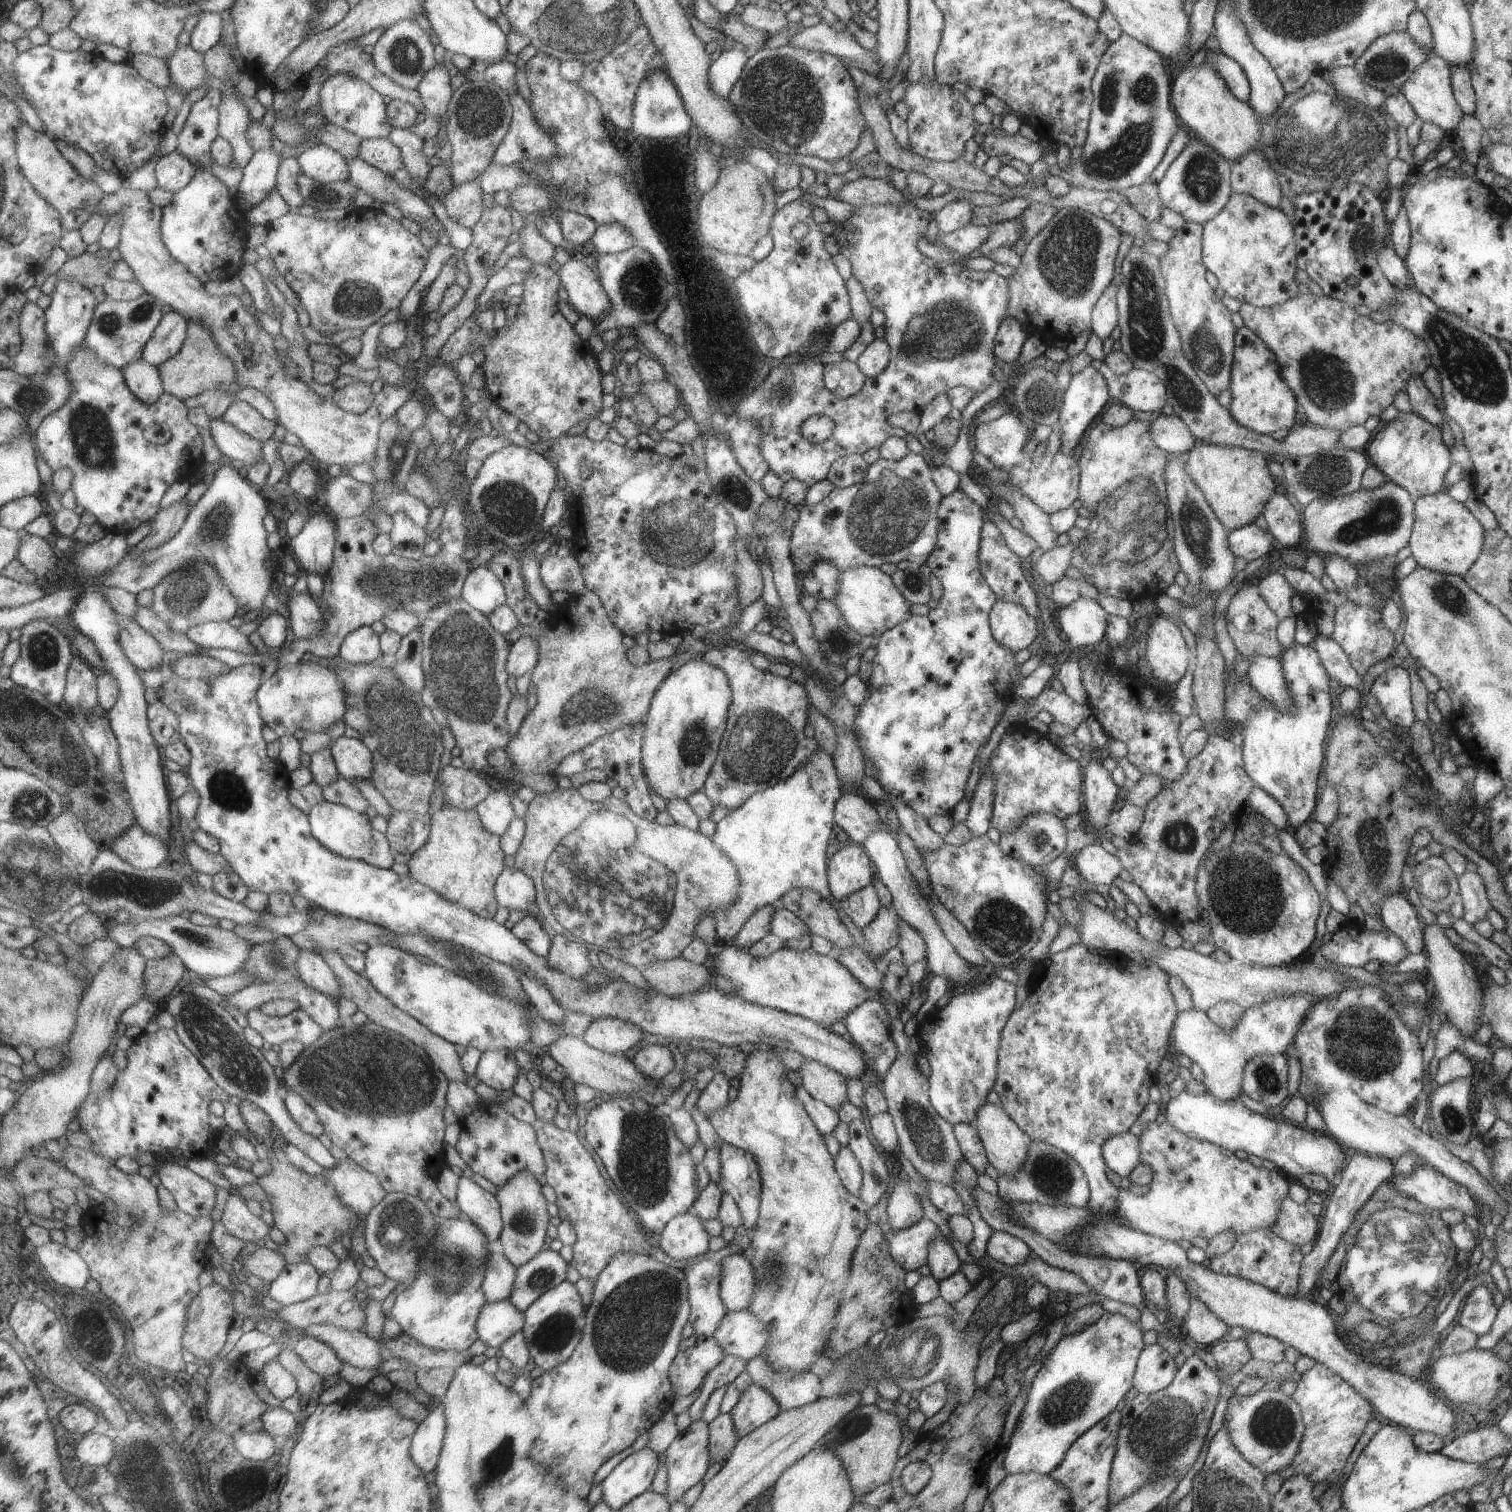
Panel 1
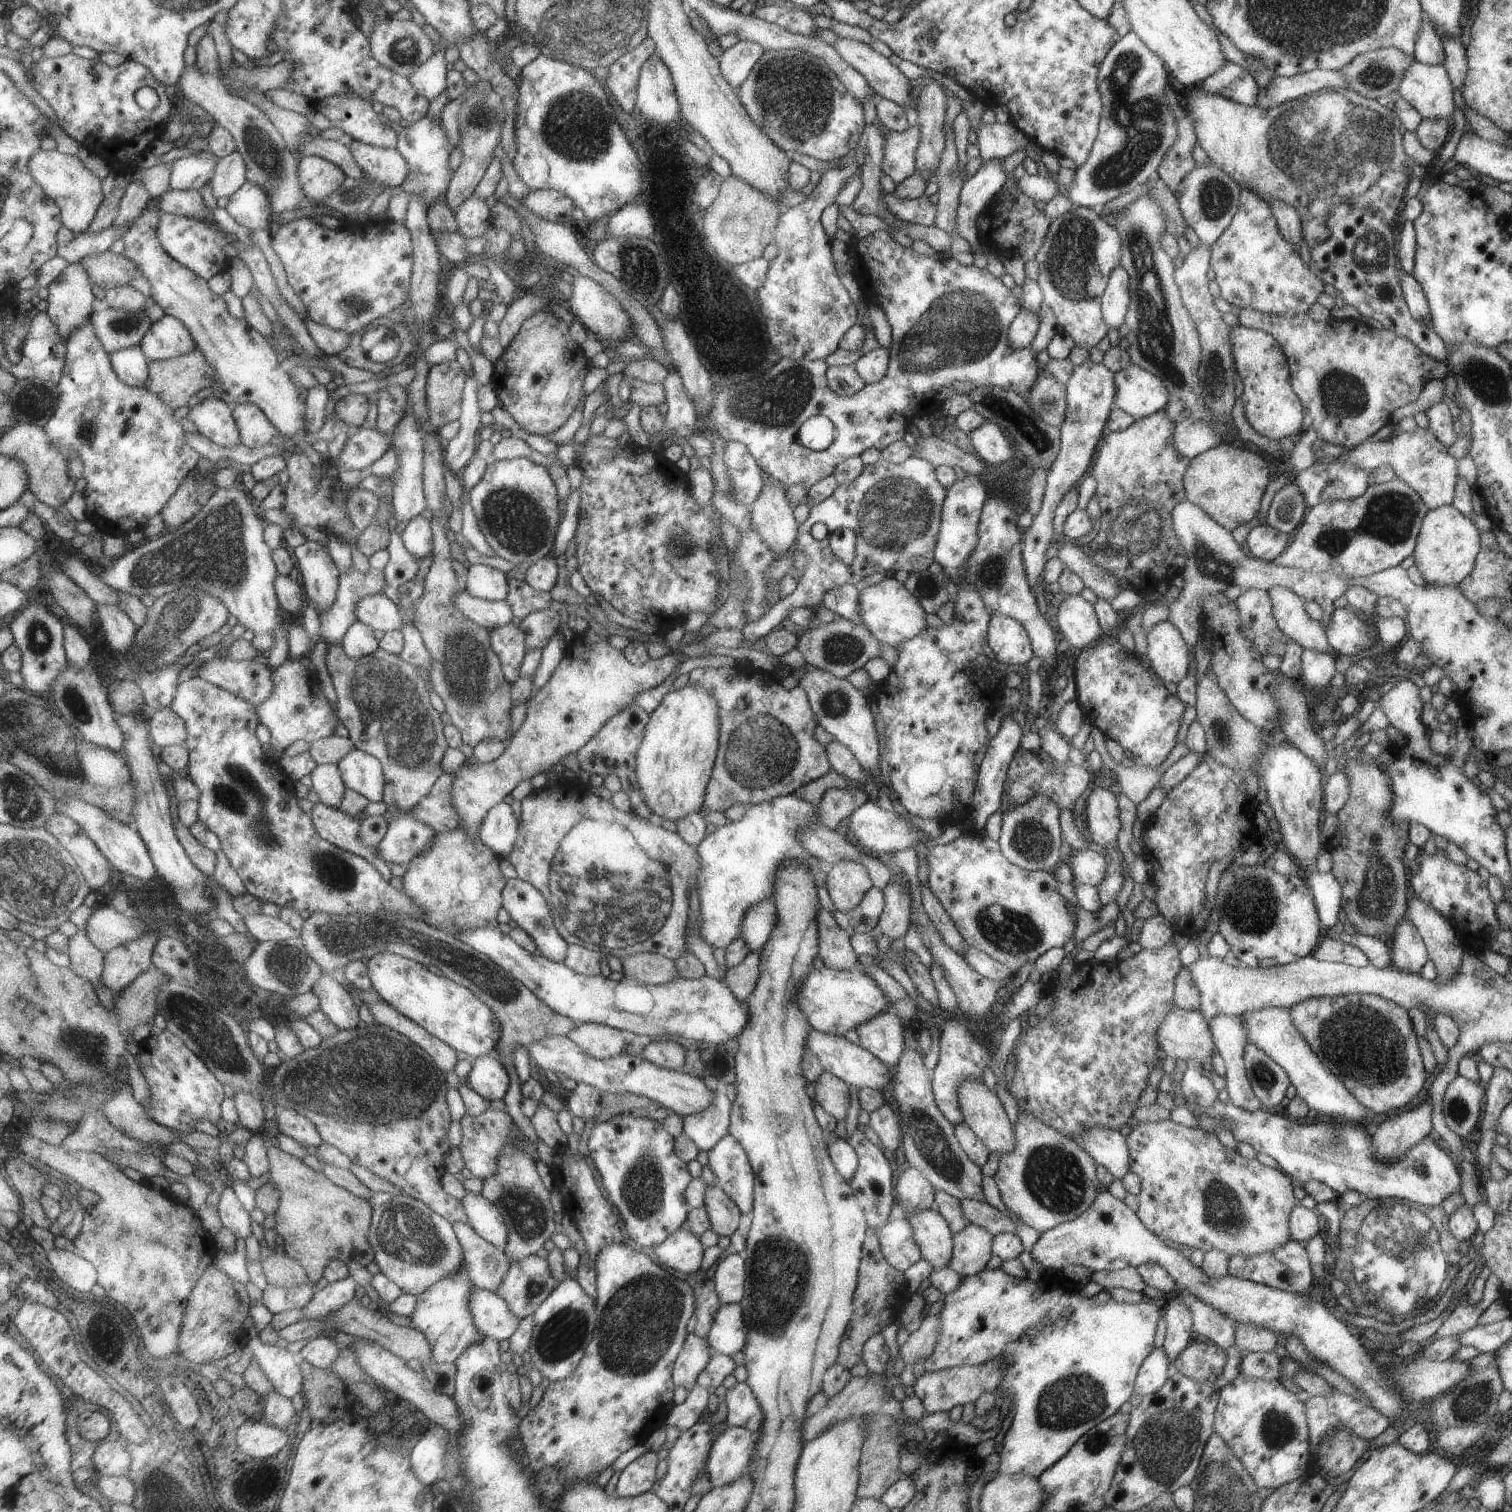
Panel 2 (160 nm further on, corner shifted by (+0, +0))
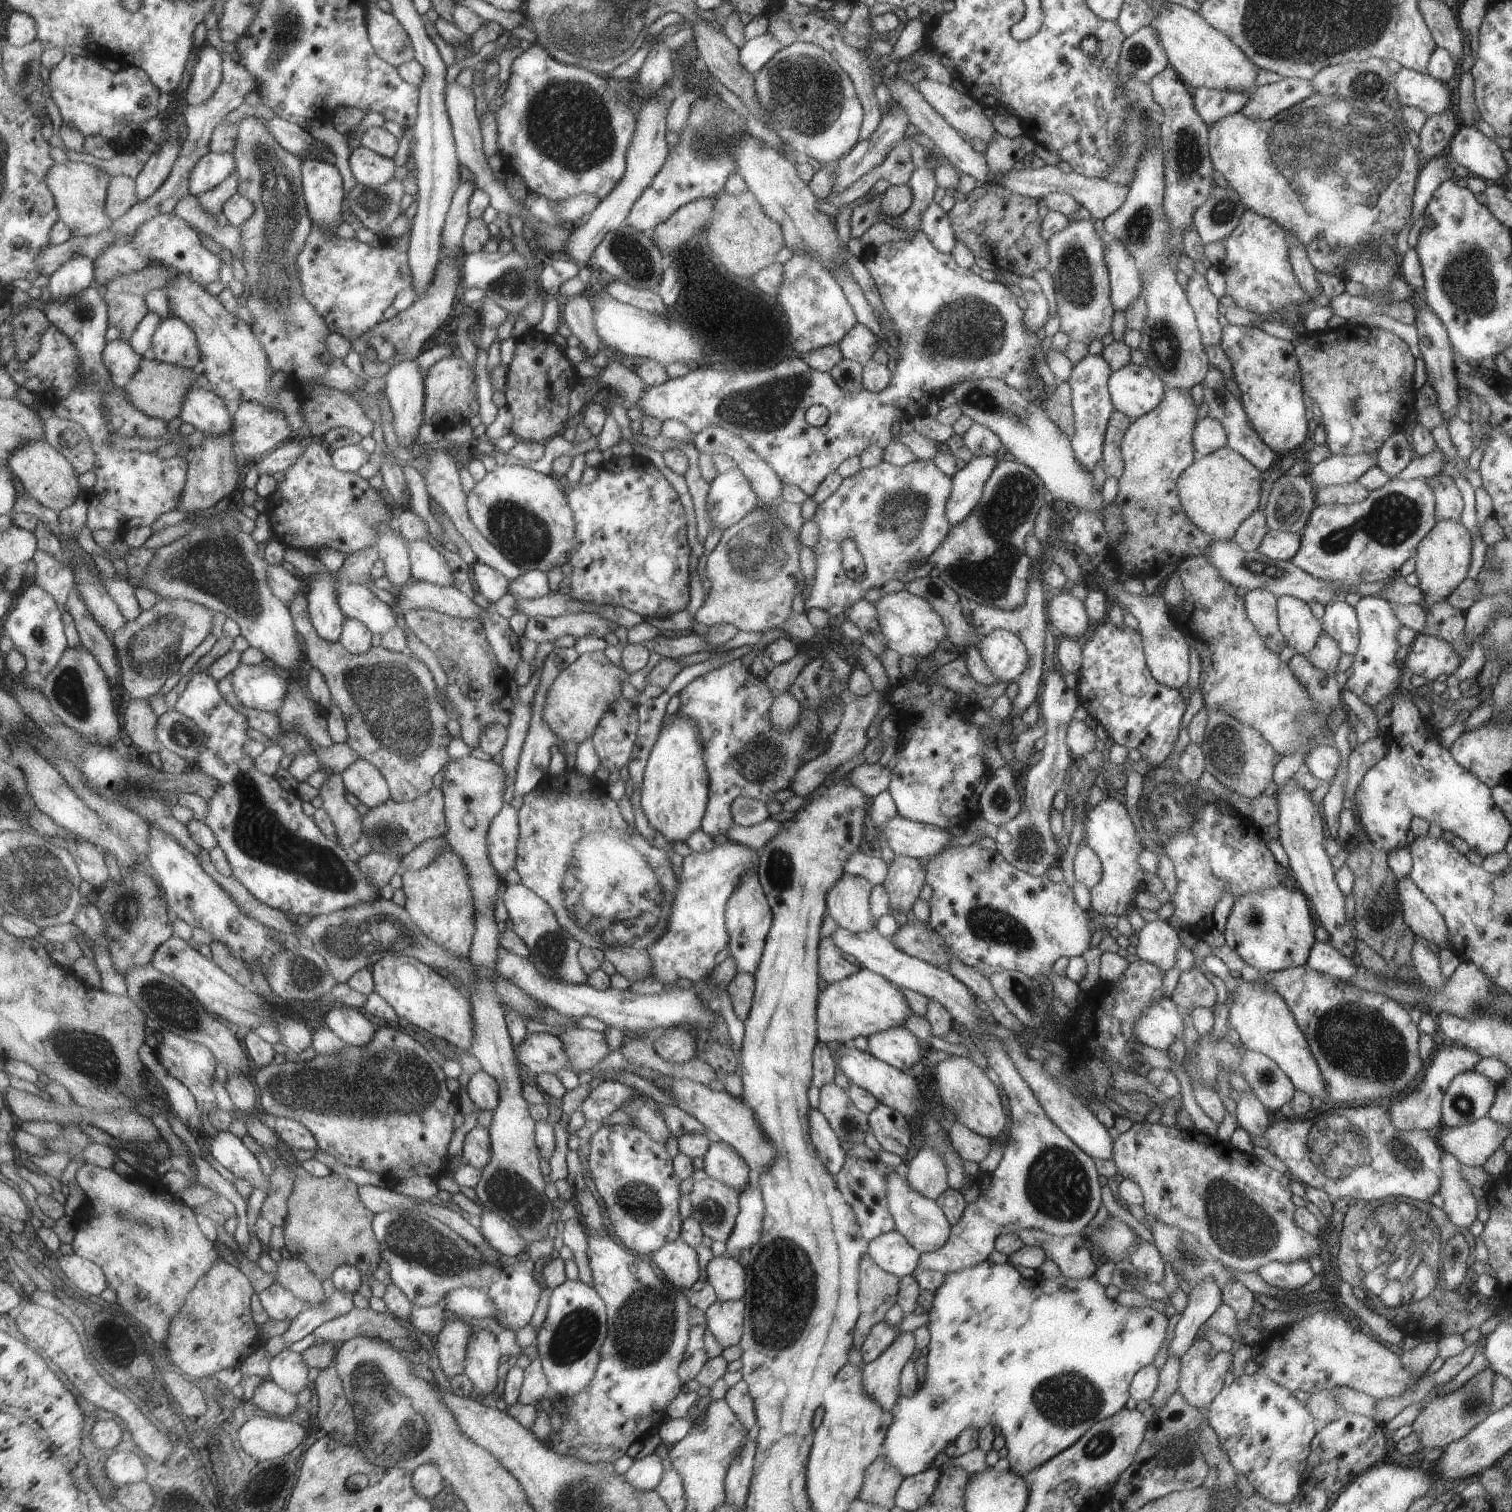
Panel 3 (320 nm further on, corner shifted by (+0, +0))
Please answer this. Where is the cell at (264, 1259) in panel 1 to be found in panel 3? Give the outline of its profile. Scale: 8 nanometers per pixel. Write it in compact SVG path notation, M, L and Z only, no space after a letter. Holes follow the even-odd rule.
M292 1256L288 1260L282 1260L276 1273L277 1283L299 1298L307 1300L309 1305L325 1304L327 1295L323 1286L324 1281L303 1260Z

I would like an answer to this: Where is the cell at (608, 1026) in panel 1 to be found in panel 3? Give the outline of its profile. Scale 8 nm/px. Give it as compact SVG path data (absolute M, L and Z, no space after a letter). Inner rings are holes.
M570 1027L558 1035L569 1058L569 1066L574 1074L589 1071L595 1064L611 1052L604 1034L590 1029Z

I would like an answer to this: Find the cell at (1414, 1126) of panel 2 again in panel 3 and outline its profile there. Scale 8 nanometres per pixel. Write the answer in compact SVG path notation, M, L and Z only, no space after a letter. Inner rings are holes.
M1445 1042L1444 1045L1435 1052L1433 1060L1427 1064L1425 1072L1423 1072L1423 1080L1419 1082L1419 1086L1415 1090L1411 1090L1409 1094L1405 1094L1403 1098L1395 1100L1387 1112L1389 1112L1389 1120L1393 1130L1399 1132L1408 1130L1425 1129L1427 1132L1438 1126L1440 1123L1440 1105L1443 1094L1446 1094L1449 1082L1460 1073L1471 1071L1482 1060L1477 1052L1469 1050L1468 1047L1462 1045L1453 1045Z

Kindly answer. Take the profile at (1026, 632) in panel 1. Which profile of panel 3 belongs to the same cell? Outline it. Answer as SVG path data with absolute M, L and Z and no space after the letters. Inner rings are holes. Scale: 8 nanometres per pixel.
M995 628L985 635L977 651L987 670L1000 682L1016 682L1025 670L1028 655L1023 642L1009 630Z

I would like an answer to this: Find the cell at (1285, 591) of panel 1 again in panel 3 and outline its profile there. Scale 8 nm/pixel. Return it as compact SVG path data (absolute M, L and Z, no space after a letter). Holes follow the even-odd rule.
M1288 595L1276 598L1276 610L1278 628L1287 647L1306 656L1321 636L1321 621L1313 616L1307 603Z

